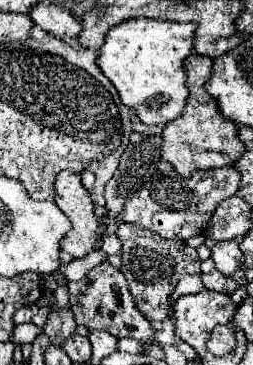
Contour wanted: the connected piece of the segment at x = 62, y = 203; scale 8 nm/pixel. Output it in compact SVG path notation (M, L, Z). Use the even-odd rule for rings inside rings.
M62 170L56 176L56 200L58 208L72 222L72 230L62 238L62 250L74 258L84 258L96 246L96 240L104 236L102 222L94 214L90 192L82 186L80 176Z

